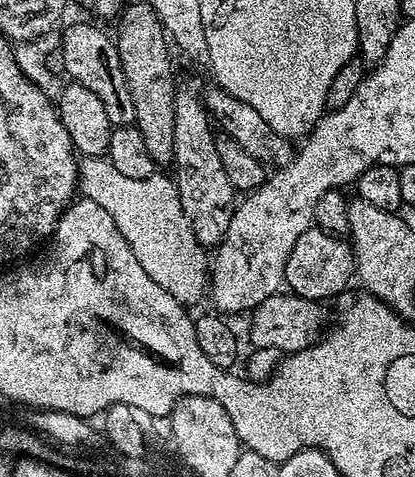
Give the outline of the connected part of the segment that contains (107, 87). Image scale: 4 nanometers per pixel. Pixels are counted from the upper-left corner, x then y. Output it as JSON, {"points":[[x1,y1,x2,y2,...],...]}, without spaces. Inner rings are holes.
{"points":[[95,22,72,23,60,39,60,55,64,58,64,71,67,78,78,85,91,89,106,108,113,127,131,127,135,124,134,102,126,85,125,74,119,60,119,49,116,40,107,35],[93,23,93,24,92,24]]}

